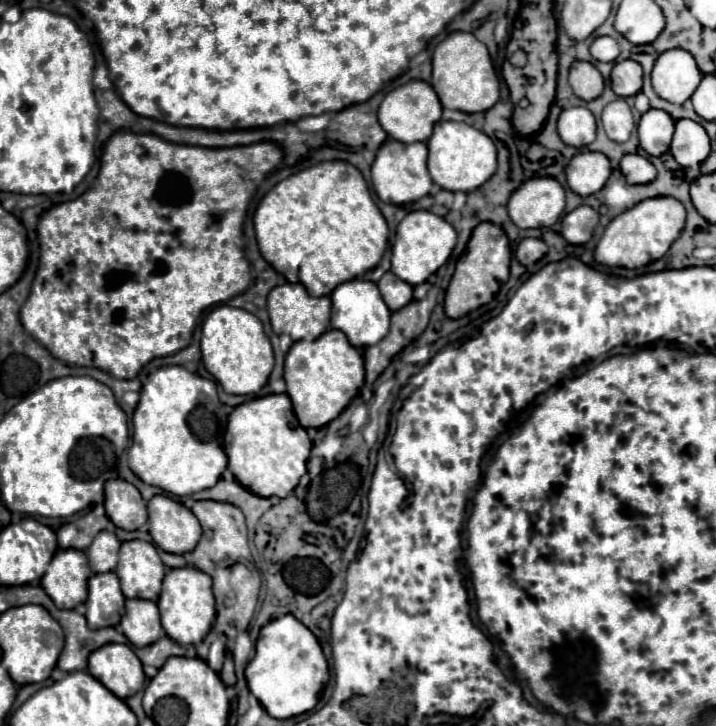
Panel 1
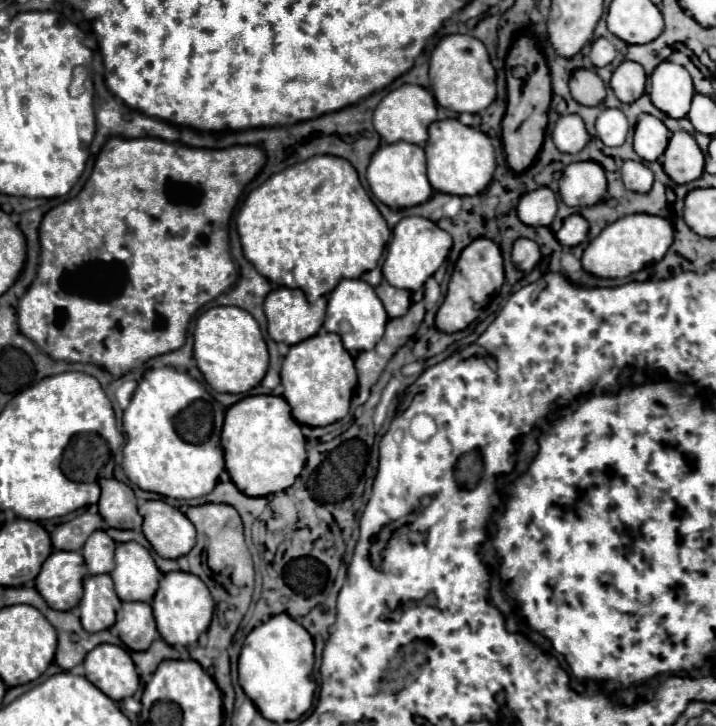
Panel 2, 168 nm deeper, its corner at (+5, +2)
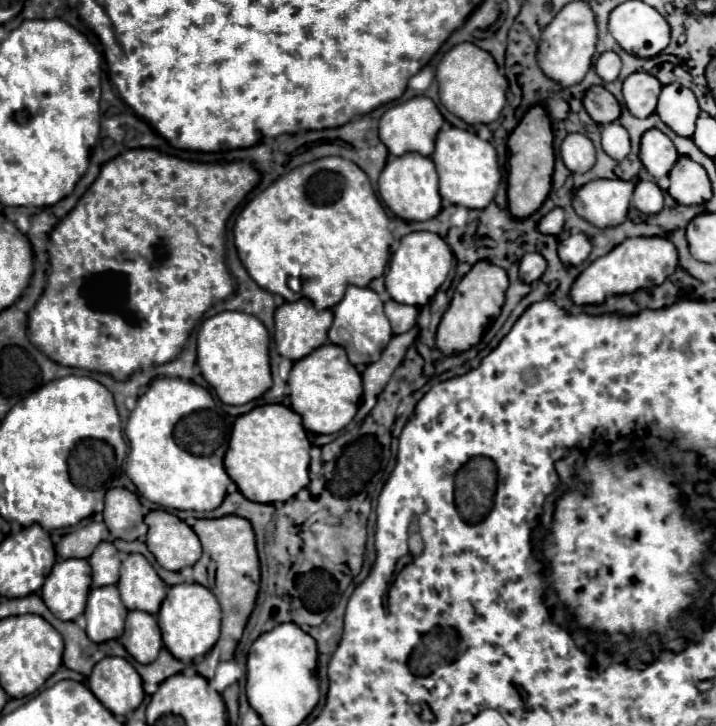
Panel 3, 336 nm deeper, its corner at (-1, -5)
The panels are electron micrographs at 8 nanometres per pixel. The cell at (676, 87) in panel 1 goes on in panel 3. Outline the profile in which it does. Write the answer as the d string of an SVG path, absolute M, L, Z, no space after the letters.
M665 85L659 97L657 115L677 135L691 137L699 117L699 103L691 89L681 85Z

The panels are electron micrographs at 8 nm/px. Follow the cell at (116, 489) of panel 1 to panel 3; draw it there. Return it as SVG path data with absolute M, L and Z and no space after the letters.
M109 489L105 495L103 517L109 533L115 539L137 541L145 539L147 525L143 523L143 507L139 497L127 489Z

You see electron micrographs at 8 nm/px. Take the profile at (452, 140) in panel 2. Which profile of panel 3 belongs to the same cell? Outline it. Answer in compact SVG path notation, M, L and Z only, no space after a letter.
M443 127L437 135L437 147L431 155L439 173L439 193L445 201L453 205L463 205L467 209L485 209L499 187L501 171L497 165L495 147L489 141L479 139L475 133L457 127Z

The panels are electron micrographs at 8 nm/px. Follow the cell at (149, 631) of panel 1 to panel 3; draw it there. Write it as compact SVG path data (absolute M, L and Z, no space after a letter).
M131 611L127 615L125 633L121 635L119 643L139 663L153 663L163 647L157 619L145 611Z

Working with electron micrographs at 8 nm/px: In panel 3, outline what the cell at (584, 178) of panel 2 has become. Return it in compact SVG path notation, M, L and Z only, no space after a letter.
M597 179L583 185L575 197L573 207L579 217L595 227L617 227L627 219L631 195L637 179Z

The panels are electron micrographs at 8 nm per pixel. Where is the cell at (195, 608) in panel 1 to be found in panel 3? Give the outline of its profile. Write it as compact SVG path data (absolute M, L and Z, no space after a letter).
M181 583L169 587L157 621L163 633L163 643L171 655L175 655L175 659L193 661L195 657L205 655L217 643L221 629L221 609L215 595L207 587L197 583Z

